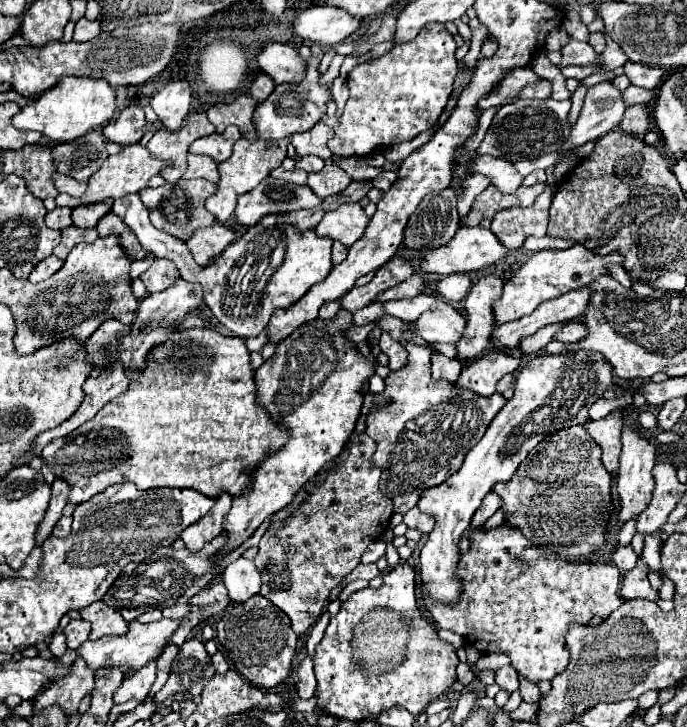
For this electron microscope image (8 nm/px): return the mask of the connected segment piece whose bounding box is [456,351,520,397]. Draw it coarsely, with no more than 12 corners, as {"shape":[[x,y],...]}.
{"shape":[[486,351],[456,381],[480,397],[520,367],[518,357]]}

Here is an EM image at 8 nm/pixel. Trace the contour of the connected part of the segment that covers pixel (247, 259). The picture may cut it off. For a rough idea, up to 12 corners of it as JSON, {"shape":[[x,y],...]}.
{"shape":[[138,195],[112,213],[200,283],[242,339],[332,269],[332,239],[266,215],[208,267]]}

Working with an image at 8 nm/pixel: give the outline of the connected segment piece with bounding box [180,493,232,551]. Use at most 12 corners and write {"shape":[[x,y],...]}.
{"shape":[[220,493],[210,513],[180,533],[190,551],[222,533],[232,495]]}

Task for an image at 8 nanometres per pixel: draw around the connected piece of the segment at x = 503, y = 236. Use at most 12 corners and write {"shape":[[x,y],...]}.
{"shape":[[554,189],[531,207],[498,211],[492,233],[514,251],[547,235]]}

